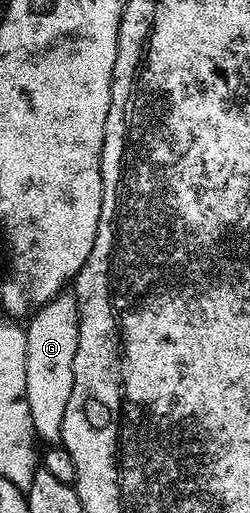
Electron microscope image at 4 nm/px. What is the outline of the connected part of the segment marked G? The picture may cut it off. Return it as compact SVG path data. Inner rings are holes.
M58 294L43 307L28 317L25 337L27 338L27 386L29 405L31 406L31 422L37 431L38 441L49 446L61 444L63 430L63 413L67 411L67 398L71 398L73 385L73 367L75 366L75 350L79 346L79 314L77 313L76 295Z

